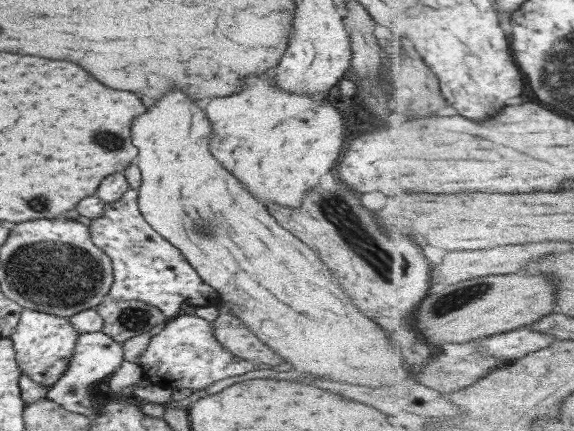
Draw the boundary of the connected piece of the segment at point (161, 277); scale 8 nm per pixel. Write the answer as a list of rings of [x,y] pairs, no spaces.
[[[127,189],[112,203],[105,204],[103,213],[90,219],[87,231],[91,243],[99,248],[112,265],[112,282],[106,295],[115,301],[142,301],[157,308],[167,319],[179,315],[181,305],[217,307],[218,296],[185,261],[181,252],[161,237],[141,217],[137,192]]]

